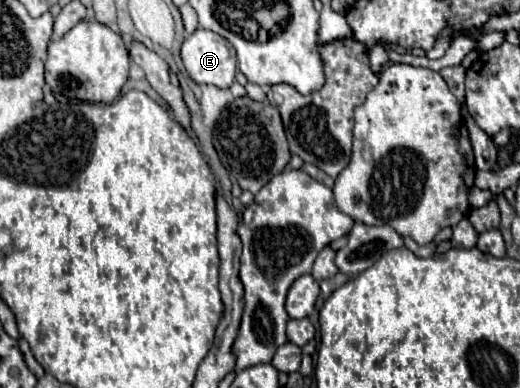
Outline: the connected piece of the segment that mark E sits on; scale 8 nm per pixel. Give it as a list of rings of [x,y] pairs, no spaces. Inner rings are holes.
[[[198,28],[182,44],[182,62],[196,84],[230,88],[236,76],[234,46],[210,30]]]

